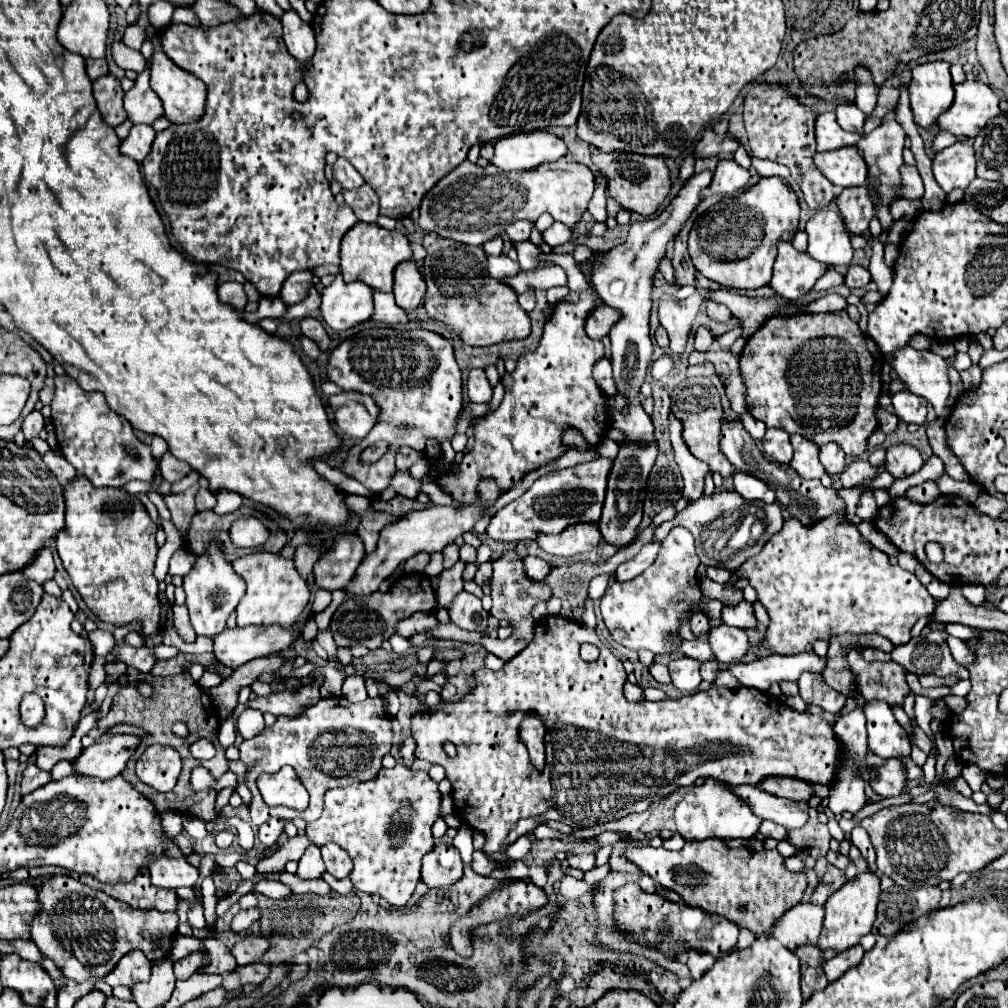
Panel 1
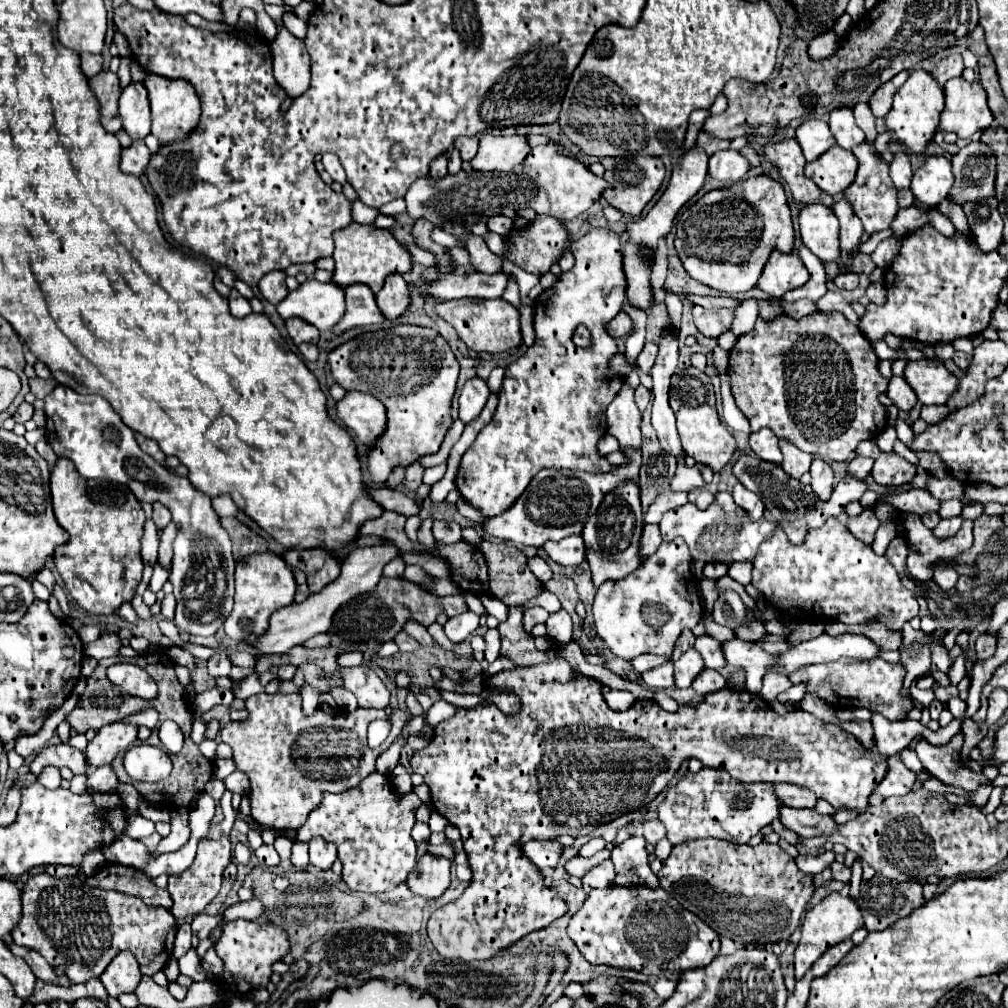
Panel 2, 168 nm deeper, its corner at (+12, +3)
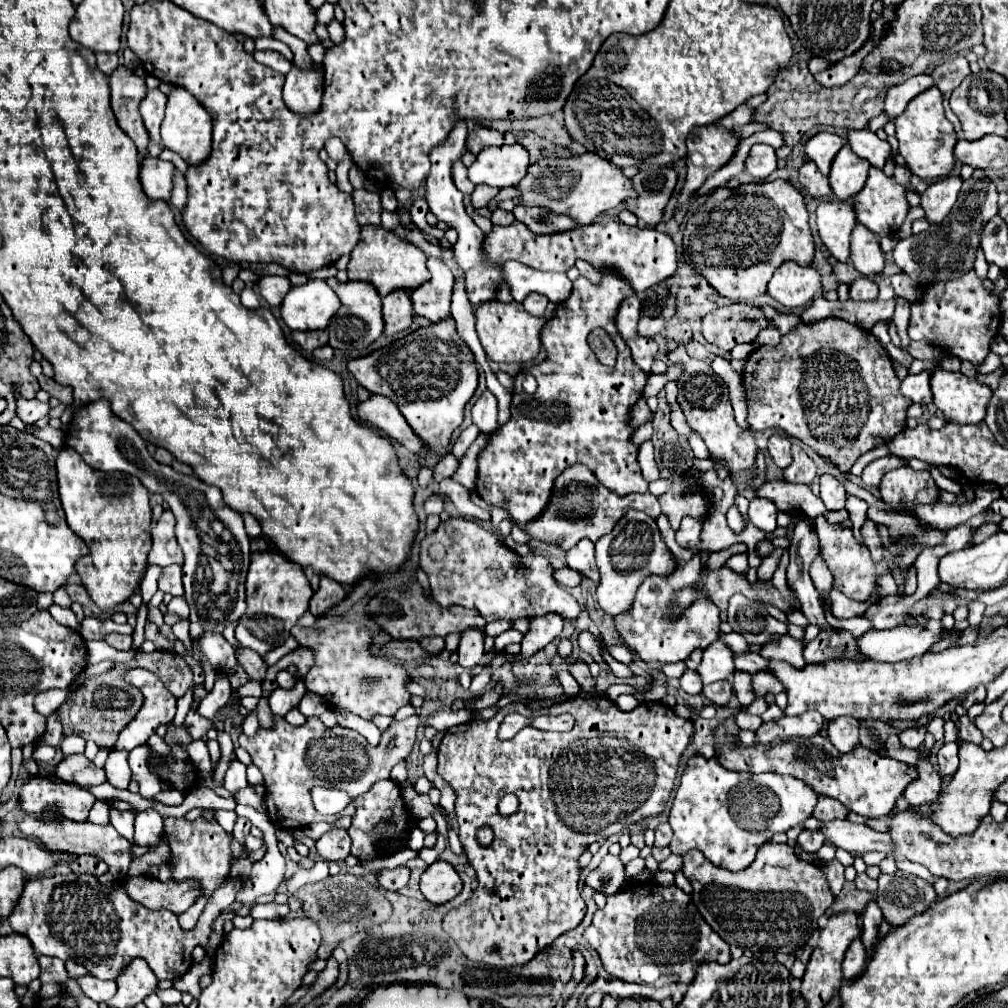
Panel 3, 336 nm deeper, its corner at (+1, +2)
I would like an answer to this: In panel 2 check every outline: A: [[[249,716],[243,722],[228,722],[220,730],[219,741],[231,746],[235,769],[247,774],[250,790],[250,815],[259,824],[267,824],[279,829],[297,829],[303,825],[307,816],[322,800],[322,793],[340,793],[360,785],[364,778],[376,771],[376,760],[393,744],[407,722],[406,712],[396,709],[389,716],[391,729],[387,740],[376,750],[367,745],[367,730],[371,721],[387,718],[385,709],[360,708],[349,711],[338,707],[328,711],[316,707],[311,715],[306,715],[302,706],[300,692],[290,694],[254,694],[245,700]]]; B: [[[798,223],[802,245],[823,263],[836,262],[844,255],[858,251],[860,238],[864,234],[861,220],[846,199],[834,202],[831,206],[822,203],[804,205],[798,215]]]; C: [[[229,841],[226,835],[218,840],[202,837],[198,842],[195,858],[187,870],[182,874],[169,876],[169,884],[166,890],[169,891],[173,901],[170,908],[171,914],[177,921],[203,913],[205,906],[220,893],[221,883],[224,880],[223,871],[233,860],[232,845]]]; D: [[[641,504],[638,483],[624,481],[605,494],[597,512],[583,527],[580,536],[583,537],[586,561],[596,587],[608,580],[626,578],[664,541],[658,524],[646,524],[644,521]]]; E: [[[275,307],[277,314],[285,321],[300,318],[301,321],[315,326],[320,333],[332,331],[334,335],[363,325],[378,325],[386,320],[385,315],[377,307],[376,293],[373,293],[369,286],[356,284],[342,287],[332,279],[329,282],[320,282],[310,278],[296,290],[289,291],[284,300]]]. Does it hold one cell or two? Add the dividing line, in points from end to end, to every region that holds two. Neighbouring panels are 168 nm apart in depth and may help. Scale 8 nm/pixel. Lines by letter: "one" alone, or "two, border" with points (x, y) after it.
A: one
B: two, border (830, 206), (830, 210), (839, 224), (837, 240), (844, 254)
C: one
D: two, border (646, 524), (639, 538), (639, 555), (642, 558)
E: two, border (344, 287), (345, 308), (343, 315), (332, 330)

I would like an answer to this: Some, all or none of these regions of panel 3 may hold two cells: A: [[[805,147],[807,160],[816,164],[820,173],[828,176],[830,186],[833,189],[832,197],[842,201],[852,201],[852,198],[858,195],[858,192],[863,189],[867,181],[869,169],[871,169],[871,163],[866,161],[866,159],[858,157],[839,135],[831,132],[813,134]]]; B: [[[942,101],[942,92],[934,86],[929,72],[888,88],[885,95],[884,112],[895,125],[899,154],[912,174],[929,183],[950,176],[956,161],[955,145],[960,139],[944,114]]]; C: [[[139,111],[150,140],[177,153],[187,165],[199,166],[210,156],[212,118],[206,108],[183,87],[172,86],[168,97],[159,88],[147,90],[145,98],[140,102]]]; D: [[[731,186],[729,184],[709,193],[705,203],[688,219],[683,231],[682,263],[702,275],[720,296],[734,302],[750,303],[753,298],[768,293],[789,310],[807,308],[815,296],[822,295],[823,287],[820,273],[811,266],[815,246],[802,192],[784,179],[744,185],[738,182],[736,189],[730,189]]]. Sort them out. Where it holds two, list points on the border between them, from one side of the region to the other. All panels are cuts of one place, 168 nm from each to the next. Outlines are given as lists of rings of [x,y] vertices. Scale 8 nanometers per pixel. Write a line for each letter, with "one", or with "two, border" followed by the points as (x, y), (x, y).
A: two, border (845, 142), (833, 157), (828, 175)
B: two, border (933, 86), (920, 92), (892, 119)
C: two, border (168, 97), (160, 125), (161, 142)
D: two, border (810, 266), (803, 266), (792, 260), (787, 260), (769, 279), (766, 286), (767, 292)

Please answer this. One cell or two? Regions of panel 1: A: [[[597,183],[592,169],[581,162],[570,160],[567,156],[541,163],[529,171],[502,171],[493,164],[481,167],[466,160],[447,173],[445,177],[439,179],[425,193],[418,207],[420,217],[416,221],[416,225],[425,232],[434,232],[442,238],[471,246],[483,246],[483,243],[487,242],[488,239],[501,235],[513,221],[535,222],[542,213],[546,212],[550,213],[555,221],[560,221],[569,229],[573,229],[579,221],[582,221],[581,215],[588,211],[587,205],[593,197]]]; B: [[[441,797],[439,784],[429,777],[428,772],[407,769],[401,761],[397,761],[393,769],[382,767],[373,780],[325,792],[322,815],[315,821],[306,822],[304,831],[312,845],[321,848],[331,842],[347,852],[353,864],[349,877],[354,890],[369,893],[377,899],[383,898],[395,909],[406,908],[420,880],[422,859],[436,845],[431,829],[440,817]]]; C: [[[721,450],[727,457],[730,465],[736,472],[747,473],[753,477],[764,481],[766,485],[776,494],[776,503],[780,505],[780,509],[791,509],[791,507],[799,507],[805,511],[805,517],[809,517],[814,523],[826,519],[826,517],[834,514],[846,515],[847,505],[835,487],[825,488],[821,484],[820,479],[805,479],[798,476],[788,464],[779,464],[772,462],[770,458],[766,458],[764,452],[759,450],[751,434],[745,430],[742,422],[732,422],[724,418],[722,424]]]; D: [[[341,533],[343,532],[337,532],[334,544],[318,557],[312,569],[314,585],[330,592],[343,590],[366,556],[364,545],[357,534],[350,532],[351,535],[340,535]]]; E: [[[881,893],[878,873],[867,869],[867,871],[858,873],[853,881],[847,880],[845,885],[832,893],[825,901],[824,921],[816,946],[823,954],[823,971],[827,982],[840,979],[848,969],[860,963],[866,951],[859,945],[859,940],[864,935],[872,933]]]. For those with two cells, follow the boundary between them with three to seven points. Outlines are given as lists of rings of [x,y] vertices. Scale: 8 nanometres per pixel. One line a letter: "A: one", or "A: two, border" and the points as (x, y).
A: one
B: one
C: one
D: one
E: two, border (858, 944), (854, 944), (824, 961)

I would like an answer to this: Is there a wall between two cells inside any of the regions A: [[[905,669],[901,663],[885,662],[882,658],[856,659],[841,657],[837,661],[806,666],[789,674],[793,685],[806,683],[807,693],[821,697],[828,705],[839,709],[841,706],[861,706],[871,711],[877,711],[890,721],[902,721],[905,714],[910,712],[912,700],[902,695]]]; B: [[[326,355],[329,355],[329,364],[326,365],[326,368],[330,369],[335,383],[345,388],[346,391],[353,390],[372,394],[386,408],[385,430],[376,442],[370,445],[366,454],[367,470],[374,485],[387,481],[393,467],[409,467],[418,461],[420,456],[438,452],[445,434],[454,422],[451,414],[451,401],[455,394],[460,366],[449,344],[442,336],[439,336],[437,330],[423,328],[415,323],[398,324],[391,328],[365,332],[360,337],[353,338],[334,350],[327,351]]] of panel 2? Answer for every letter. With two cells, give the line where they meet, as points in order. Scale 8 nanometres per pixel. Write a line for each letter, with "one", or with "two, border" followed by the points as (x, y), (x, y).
A: one
B: one

